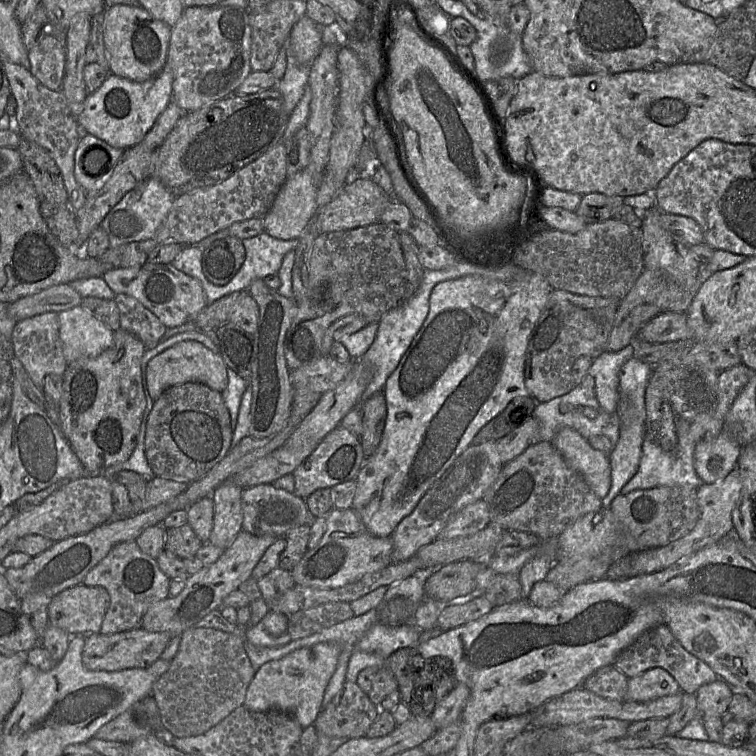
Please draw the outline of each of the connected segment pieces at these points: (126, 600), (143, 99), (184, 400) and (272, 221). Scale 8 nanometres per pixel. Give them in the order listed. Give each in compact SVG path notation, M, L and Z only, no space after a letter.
M135 540L116 544L84 577L86 586L102 586L110 596L110 604L99 633L104 635L140 627L148 608L169 597L171 579L160 569L157 561L141 551Z
M167 63L158 74L143 82L134 82L109 74L99 89L88 94L82 105L82 110L77 116L77 122L84 133L91 134L114 148L126 150L142 141L157 118L172 101L172 84L173 72Z
M187 382L166 389L154 401L145 435L145 457L156 477L191 483L207 474L227 456L232 442L231 416L222 393L200 382Z
M306 168L288 177L277 193L271 208L262 217L264 232L284 240L298 238L318 210L316 196L320 183L319 177L313 176Z

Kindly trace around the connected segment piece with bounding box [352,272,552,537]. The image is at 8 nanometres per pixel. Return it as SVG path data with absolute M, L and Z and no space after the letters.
M535 272L529 273L524 279L519 281L498 281L485 279L481 276L468 275L455 280L440 282L433 288L429 300L429 312L423 325L402 356L396 369L390 374L384 384L383 394L386 401L386 419L381 441L376 452L365 458L365 462L355 478L357 488L352 509L359 515L361 521L372 535L390 537L400 521L414 510L432 484L471 445L477 432L501 413L512 399L530 396L524 383L525 353L529 336L546 306L551 290L552 288L546 278Z

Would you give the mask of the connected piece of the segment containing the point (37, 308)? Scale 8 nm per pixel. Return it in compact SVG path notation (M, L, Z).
M56 284L7 304L7 314L16 322L46 312L61 312L80 305L82 297L70 284Z

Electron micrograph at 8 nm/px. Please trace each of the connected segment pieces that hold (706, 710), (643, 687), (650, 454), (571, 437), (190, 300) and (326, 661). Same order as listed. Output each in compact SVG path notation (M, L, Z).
M720 678L702 685L696 692L698 714L720 717L727 711L733 693L731 686Z
M652 668L628 679L626 699L630 702L647 702L678 692L678 683L666 670Z
M675 416L675 427L678 444L676 449L671 452L663 450L656 442L645 435L638 470L622 487L620 494L625 495L635 490L661 486L686 486L689 488L698 488L704 484L694 468L694 450L697 440L691 435L691 422Z
M569 427L559 430L551 442L598 498L604 498L611 484L608 454L594 449L586 438Z
M145 262L140 266L113 268L106 271L102 278L114 294L127 294L140 301L153 312L167 327L177 327L192 322L208 305L201 283L169 264Z
M323 642L303 647L286 656L262 665L255 673L247 689L243 706L255 712L271 709L292 715L304 728L313 725L322 710L325 689L334 674L340 647L335 643Z

